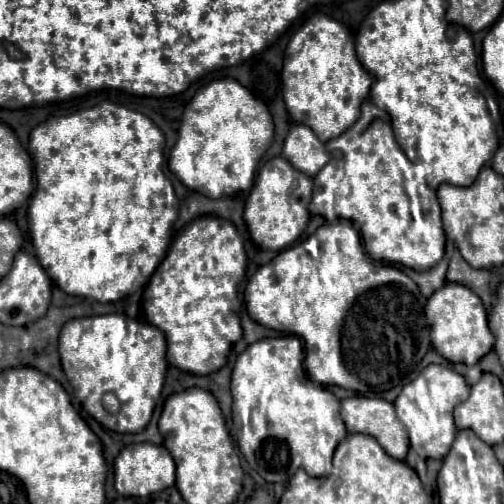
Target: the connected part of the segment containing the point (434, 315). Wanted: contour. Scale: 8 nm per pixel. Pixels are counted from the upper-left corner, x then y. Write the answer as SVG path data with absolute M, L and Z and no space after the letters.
M445 284L427 300L425 316L431 328L433 348L449 362L463 362L475 366L485 354L491 352L495 338L487 326L487 312L481 298L463 284Z

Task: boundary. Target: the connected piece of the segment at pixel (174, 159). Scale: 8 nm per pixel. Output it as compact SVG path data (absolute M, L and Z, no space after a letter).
M225 78L201 88L187 104L179 128L179 140L169 156L169 170L191 190L209 198L221 198L253 188L255 170L271 146L273 122L267 106L245 86Z

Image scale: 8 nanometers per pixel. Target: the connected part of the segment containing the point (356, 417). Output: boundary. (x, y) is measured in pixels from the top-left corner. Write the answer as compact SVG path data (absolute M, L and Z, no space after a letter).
M365 396L345 398L345 400L341 400L341 418L347 426L347 432L351 432L351 434L355 434L355 432L369 434L383 446L383 450L391 458L405 460L405 456L409 452L409 436L407 436L405 426L399 422L391 402L387 402L383 398L365 398Z

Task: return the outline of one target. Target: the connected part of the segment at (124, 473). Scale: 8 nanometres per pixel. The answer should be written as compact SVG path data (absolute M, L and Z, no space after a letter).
M129 444L115 460L115 488L123 496L149 496L175 486L175 462L165 446Z

